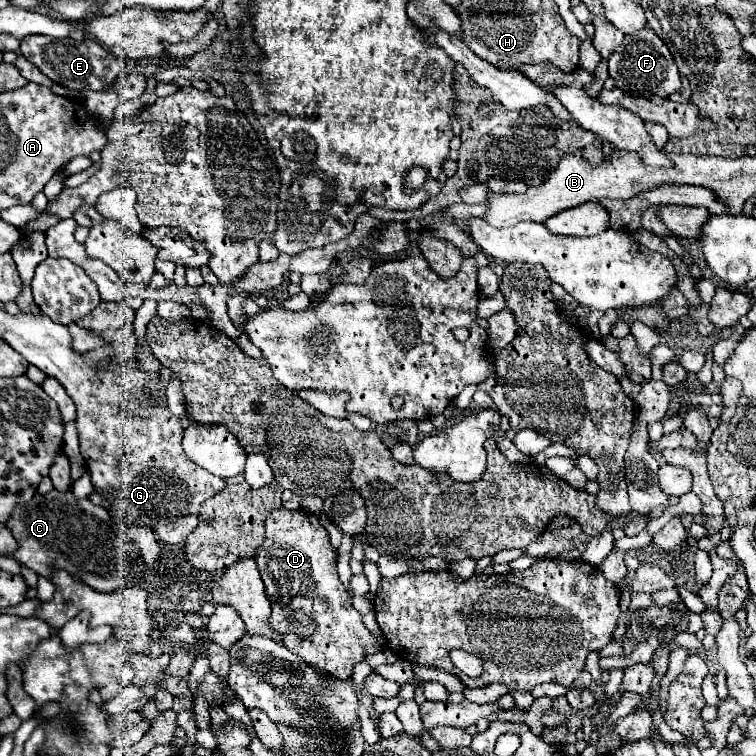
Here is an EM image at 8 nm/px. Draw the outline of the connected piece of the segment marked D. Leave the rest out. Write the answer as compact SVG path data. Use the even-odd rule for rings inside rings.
M288 509L272 511L266 519L266 541L256 563L266 585L266 595L272 603L270 625L280 633L286 631L284 645L292 653L320 671L348 679L352 667L362 661L364 655L378 651L372 633L364 627L362 615L352 607L352 597L344 591L338 579L336 553L330 545L328 531L316 515ZM294 599L300 605L298 611L290 605ZM318 639L322 639L322 643L318 643Z

